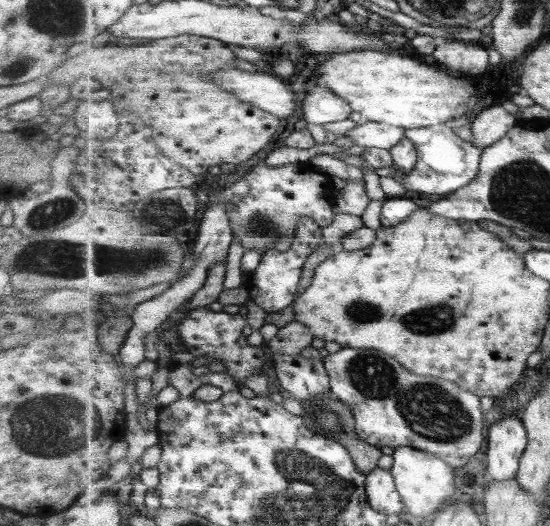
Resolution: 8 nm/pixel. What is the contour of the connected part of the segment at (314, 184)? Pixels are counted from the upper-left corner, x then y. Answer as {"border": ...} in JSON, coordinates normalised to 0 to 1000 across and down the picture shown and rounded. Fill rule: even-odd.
{"border":[[[475,308],[445,335],[456,354],[453,369],[429,390],[415,386],[425,439],[444,471],[484,481],[500,471],[507,449],[536,456],[542,426],[551,413],[571,414],[587,437],[605,426],[613,403],[605,384],[609,350],[602,335],[558,319],[565,316],[551,308],[516,316],[489,316],[485,308]]]}

